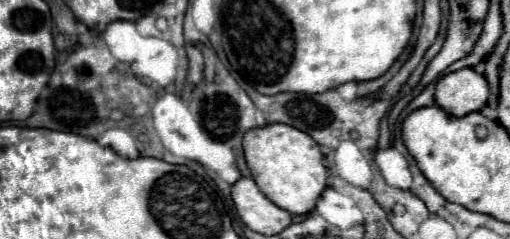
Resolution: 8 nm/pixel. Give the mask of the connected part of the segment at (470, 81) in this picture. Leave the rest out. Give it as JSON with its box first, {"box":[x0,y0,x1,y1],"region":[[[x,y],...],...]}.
{"box":[436,68,488,116],"region":[[[472,68],[450,72],[436,82],[436,104],[452,116],[482,110],[488,100],[488,82]]]}

